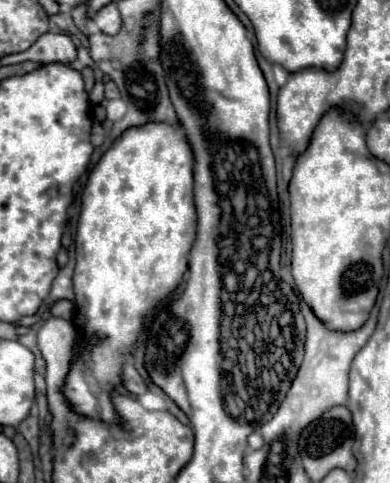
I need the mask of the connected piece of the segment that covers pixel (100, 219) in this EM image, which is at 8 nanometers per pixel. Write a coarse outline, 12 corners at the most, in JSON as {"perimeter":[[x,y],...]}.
{"perimeter":[[183,125],[123,131],[89,173],[75,315],[101,341],[63,395],[115,421],[145,315],[195,243]]}

